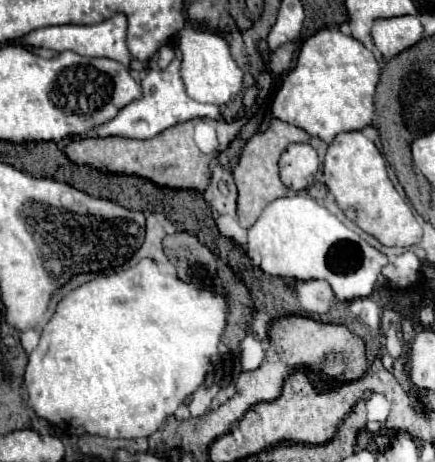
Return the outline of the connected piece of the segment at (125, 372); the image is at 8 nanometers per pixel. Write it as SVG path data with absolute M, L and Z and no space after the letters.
M148 213L146 217L146 241L144 245L138 249L138 253L134 255L134 261L142 259L142 257L152 257L150 259L142 259L130 266L130 263L118 269L111 269L96 275L92 281L72 289L68 295L64 295L64 299L56 305L56 311L52 315L52 319L46 323L40 343L38 347L30 353L28 359L28 367L26 367L26 389L28 389L28 405L36 411L38 417L44 417L46 421L50 421L52 425L68 425L70 431L74 433L90 433L90 435L100 435L100 437L124 437L124 439L134 439L134 437L150 437L152 433L156 433L156 429L170 417L174 415L174 411L204 383L206 375L212 372L220 361L218 346L222 343L222 337L226 333L226 325L228 325L228 299L224 293L218 291L210 291L198 283L190 283L190 281L182 281L178 275L166 275L158 269L158 263L166 261L166 255L162 251L162 237L164 237L164 229L158 225L156 217L152 213Z

